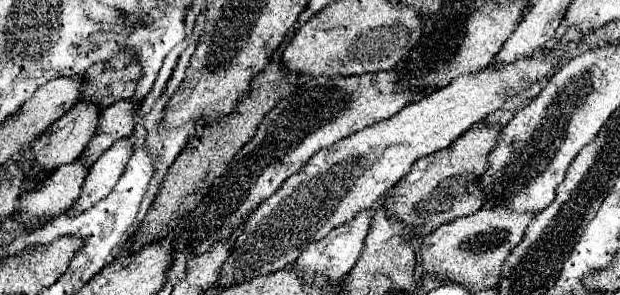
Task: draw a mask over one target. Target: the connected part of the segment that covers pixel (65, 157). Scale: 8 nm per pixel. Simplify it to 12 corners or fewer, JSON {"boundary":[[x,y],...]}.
{"boundary":[[77,102],[33,146],[55,170],[93,138],[103,108]]}

